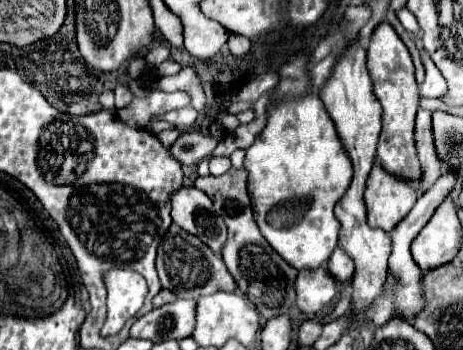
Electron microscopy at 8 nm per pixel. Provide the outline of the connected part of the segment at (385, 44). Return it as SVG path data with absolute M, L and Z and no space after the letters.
M384 21L372 33L366 65L374 85L372 91L384 109L376 159L384 167L384 171L388 171L390 175L400 177L406 183L418 183L422 177L422 167L420 167L420 161L416 155L416 143L414 143L414 119L418 111L418 89L414 79L414 65L412 65L408 47L396 35L390 23Z

